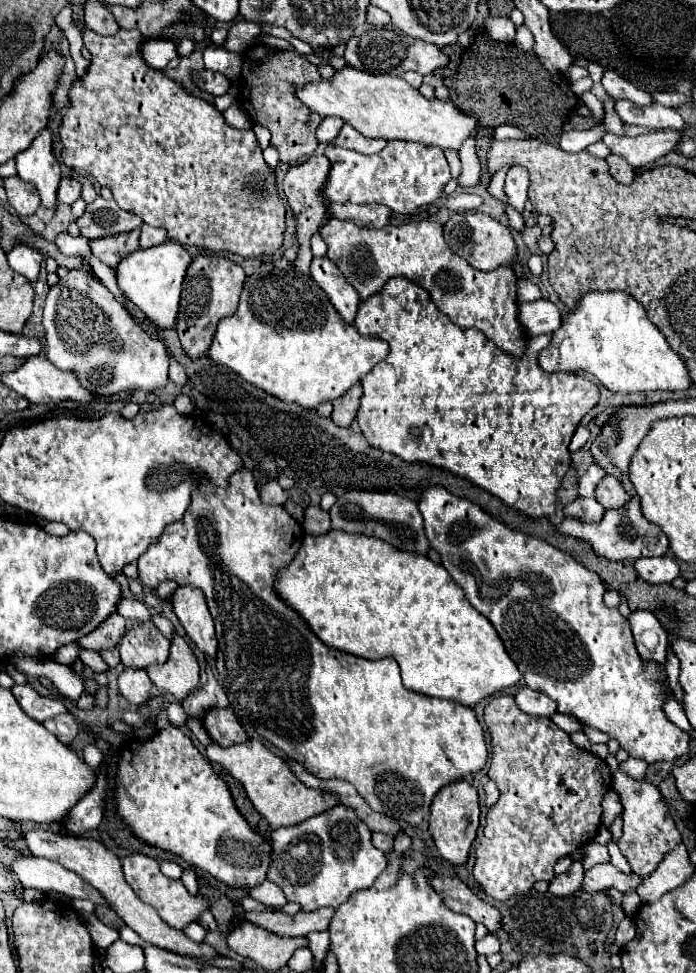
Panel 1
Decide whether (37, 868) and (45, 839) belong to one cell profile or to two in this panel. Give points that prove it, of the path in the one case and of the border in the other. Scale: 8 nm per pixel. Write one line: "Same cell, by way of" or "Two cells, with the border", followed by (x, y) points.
Two cells, with the border (28, 853), (36, 857), (55, 861), (62, 865), (62, 867), (77, 873), (86, 883), (90, 883), (92, 887), (98, 889), (110, 902)

